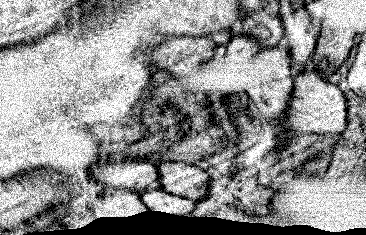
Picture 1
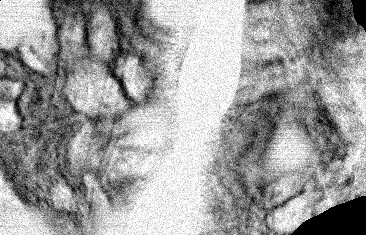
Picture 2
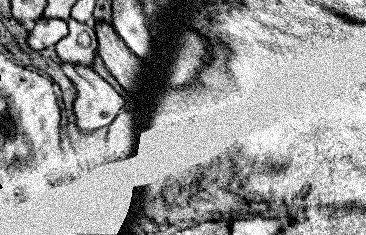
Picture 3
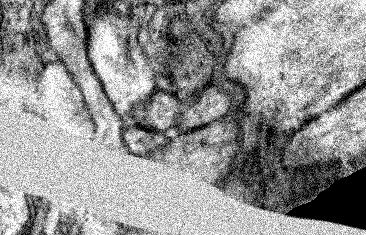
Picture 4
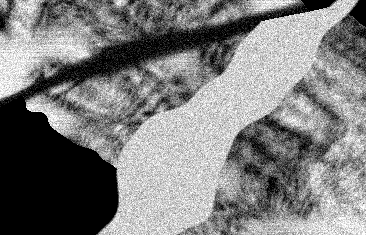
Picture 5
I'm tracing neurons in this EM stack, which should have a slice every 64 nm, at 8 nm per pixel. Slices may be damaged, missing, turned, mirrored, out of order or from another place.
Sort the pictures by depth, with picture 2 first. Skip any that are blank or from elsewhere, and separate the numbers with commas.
2, 5, 1, 3, 4

